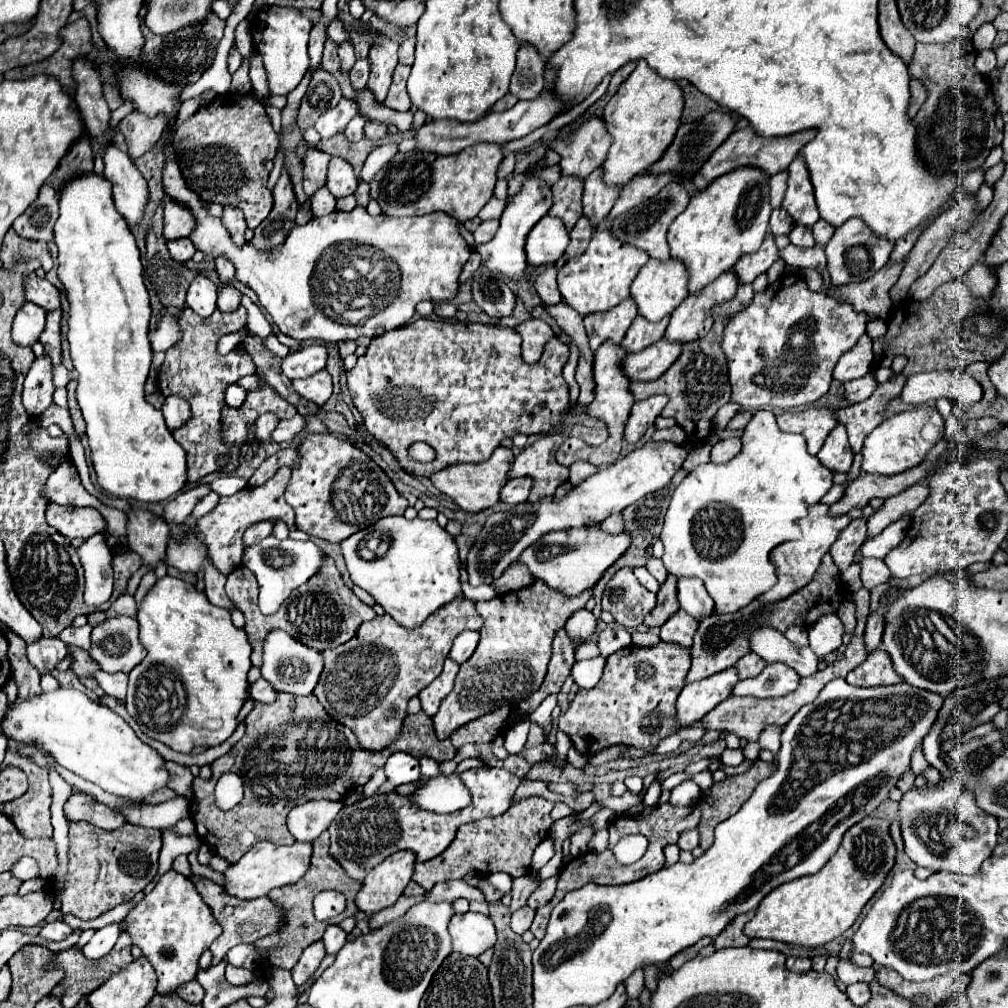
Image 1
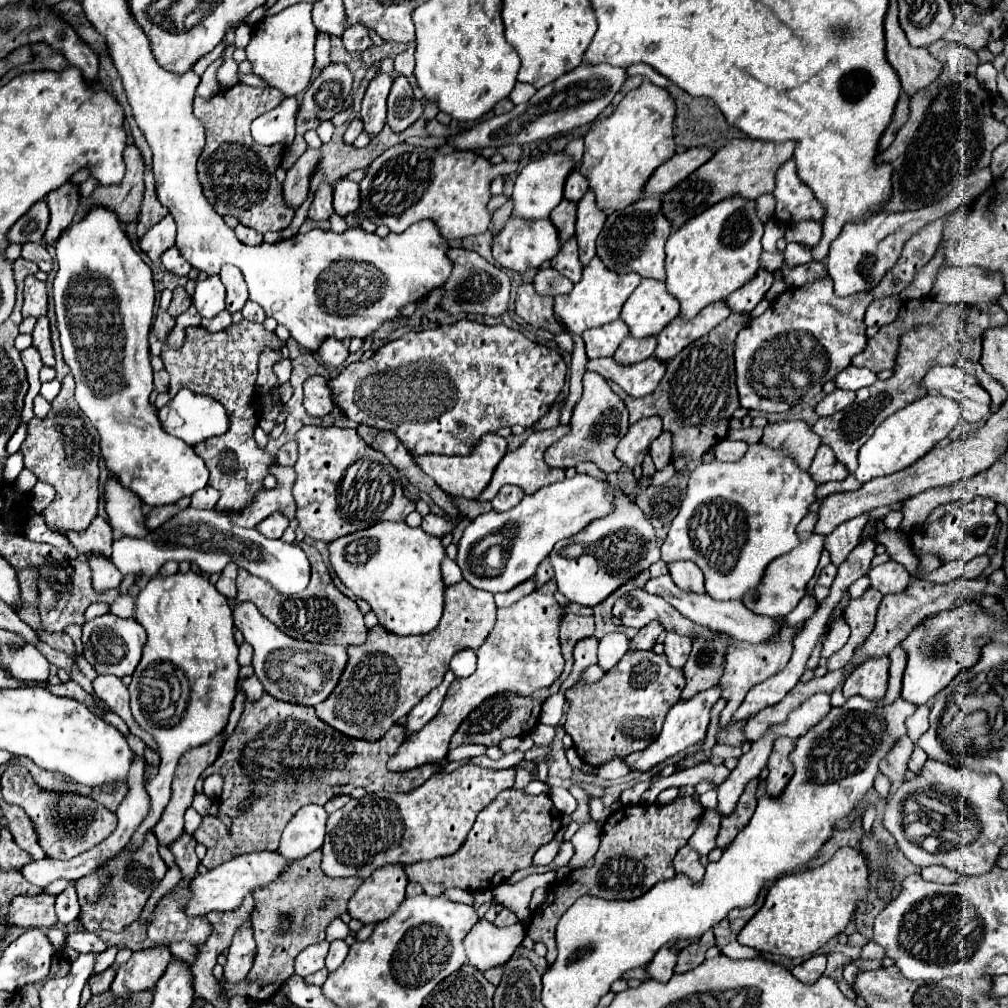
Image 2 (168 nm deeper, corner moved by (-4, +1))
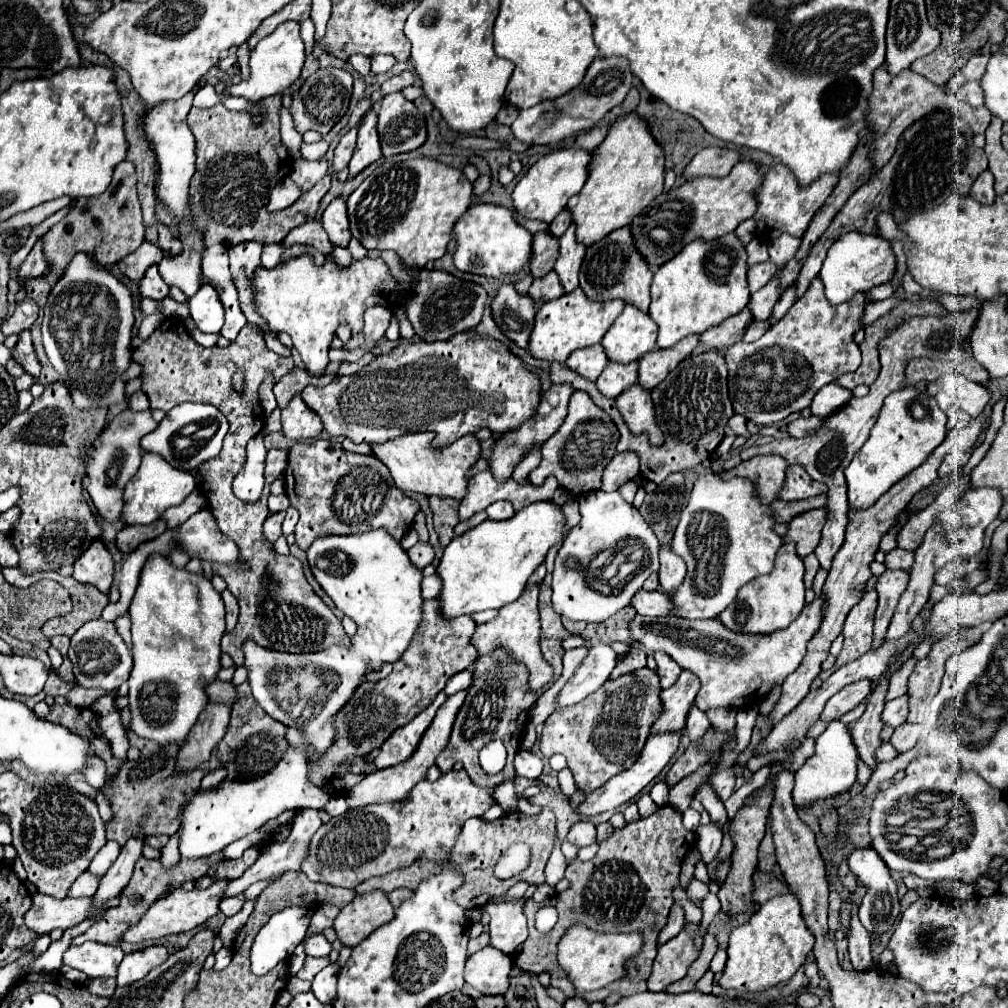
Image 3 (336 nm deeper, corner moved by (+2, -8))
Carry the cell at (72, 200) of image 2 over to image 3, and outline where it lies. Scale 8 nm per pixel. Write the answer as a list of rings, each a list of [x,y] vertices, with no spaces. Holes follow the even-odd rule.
[[[38,241],[24,263],[18,267],[18,281],[24,285],[28,279],[42,277],[46,273],[46,263],[44,263],[44,253],[42,253],[42,243]]]

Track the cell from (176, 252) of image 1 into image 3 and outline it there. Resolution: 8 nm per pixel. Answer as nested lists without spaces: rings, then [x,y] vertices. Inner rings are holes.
[[[152,265],[144,279],[140,281],[140,297],[150,297],[150,299],[164,299],[168,295],[168,285],[160,279],[160,273],[158,273],[158,267]]]

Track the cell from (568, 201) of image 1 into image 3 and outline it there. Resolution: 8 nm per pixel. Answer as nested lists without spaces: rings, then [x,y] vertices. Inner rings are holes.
[[[540,231],[532,239],[532,257],[530,257],[530,273],[532,277],[544,277],[552,271],[558,251],[558,239],[552,239],[546,231]]]

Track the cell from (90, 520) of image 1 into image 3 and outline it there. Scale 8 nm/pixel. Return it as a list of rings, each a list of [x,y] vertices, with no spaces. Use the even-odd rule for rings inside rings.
[[[102,541],[92,543],[92,547],[84,551],[84,557],[80,557],[74,563],[74,579],[78,583],[94,585],[104,595],[108,595],[108,589],[112,585],[112,573],[114,573],[114,563]]]

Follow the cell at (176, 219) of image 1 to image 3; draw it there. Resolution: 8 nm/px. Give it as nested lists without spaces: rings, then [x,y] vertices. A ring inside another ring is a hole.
[[[144,241],[134,253],[130,253],[128,257],[124,257],[120,263],[118,263],[118,269],[120,273],[130,279],[130,281],[140,281],[144,277],[144,271],[150,267],[150,265],[156,265],[162,261],[162,253],[156,245],[150,245],[148,241]]]

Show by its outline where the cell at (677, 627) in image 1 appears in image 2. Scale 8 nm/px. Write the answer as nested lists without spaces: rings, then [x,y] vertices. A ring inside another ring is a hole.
[[[670,630],[666,634],[664,654],[668,656],[668,662],[674,664],[676,668],[682,668],[686,664],[688,654],[690,654],[690,648],[692,648],[692,638],[690,636],[680,636],[674,630]]]

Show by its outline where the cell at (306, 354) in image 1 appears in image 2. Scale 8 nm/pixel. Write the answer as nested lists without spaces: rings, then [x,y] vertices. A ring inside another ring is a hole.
[[[333,337],[322,342],[322,346],[318,348],[318,358],[326,366],[340,366],[346,360],[346,356],[348,356],[348,348],[342,341]]]

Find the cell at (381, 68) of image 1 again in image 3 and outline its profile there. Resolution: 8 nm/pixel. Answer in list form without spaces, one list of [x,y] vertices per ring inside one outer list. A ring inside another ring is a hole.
[[[370,109],[366,113],[366,117],[362,119],[360,131],[358,131],[358,143],[354,149],[354,155],[350,159],[348,165],[348,179],[356,177],[360,171],[364,171],[370,163],[378,161],[382,157],[380,153],[380,141],[378,141],[378,133],[376,133],[376,111]]]

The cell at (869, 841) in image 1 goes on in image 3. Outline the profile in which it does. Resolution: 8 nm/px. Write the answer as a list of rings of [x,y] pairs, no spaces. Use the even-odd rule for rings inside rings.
[[[790,893],[772,897],[756,909],[756,913],[744,925],[738,925],[730,933],[728,961],[718,985],[722,989],[734,989],[740,993],[762,993],[782,981],[788,981],[798,967],[804,965],[806,955],[814,947],[814,935],[810,935],[800,915],[800,903]]]

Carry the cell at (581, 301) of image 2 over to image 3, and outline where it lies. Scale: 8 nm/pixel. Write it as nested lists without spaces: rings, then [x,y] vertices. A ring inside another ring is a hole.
[[[580,289],[572,291],[572,295],[562,295],[552,303],[544,303],[544,307],[540,307],[536,313],[536,325],[528,339],[528,353],[536,359],[546,359],[550,363],[564,363],[572,351],[600,343],[604,333],[622,313],[622,309],[624,303],[620,303],[620,299],[608,303],[588,303]]]

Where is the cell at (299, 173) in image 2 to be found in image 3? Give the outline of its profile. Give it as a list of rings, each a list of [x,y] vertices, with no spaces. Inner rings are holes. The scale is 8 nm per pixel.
[[[320,157],[320,159],[316,159],[316,161],[296,159],[296,161],[292,161],[290,177],[292,177],[292,181],[294,181],[302,191],[308,191],[308,189],[312,189],[326,173],[328,173],[328,161],[326,161],[326,157]]]

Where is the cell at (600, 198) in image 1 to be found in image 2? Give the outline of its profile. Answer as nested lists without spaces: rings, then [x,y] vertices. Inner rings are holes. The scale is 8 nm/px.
[[[592,190],[584,194],[584,198],[578,202],[578,220],[576,220],[576,236],[580,242],[580,258],[582,264],[586,266],[590,258],[596,254],[596,238],[606,222],[606,212],[598,208],[596,196]]]

